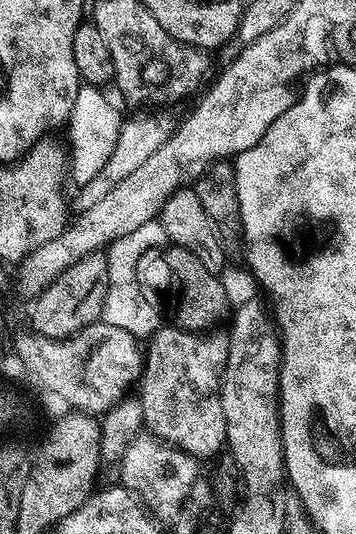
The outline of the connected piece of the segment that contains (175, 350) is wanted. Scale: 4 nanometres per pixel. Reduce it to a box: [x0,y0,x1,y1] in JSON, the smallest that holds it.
[138,326,228,457]

